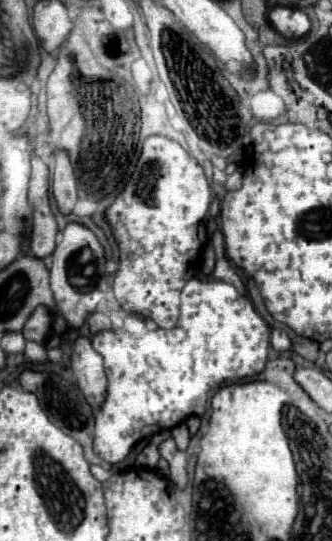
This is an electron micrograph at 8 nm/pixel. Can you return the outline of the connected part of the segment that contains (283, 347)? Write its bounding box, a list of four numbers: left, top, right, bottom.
[270,330,292,352]

